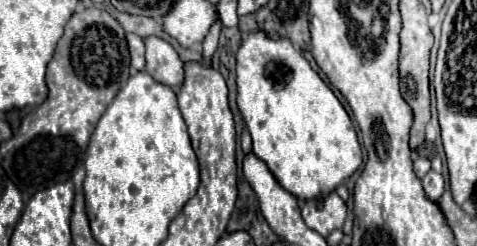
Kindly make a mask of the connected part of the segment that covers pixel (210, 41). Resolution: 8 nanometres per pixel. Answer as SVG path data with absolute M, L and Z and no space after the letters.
M217 16L211 30L209 30L209 34L207 34L207 38L205 38L205 42L203 42L203 62L205 64L211 64L211 56L213 56L215 48L217 48L219 34L221 34L221 18Z

